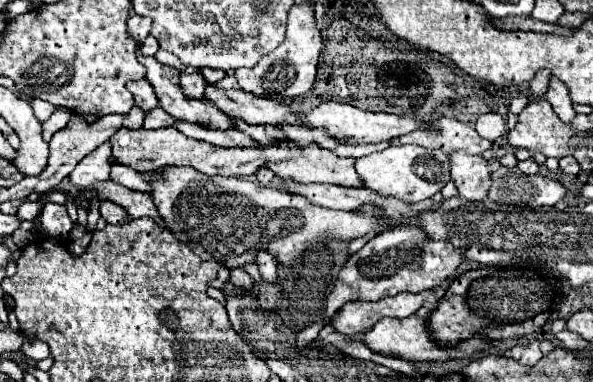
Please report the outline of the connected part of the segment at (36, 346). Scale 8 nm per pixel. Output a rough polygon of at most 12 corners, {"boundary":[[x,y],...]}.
{"boundary":[[27,336],[21,352],[39,362],[49,356],[49,346],[43,340]]}

